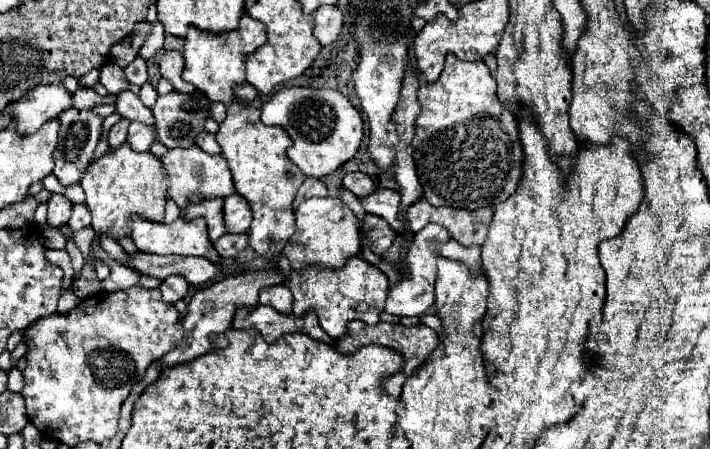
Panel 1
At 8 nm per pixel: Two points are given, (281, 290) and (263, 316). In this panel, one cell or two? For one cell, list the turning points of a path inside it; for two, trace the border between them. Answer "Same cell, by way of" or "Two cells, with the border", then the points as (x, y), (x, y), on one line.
Two cells, with the border (259, 304), (270, 306), (271, 308), (277, 309), (278, 313), (283, 313), (286, 315), (293, 314)

